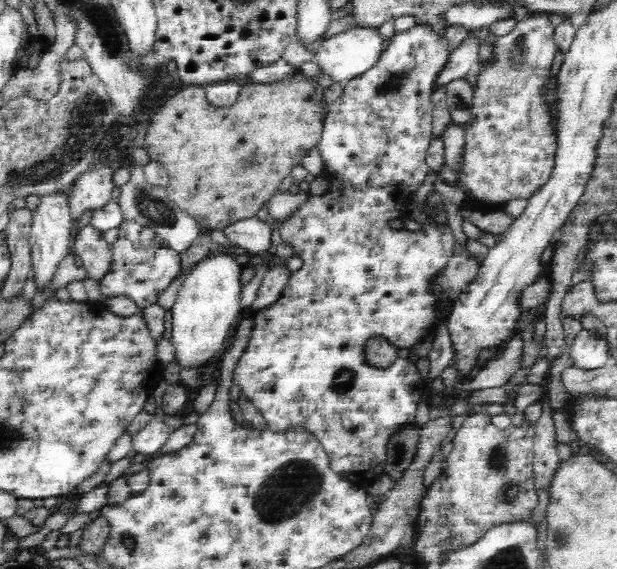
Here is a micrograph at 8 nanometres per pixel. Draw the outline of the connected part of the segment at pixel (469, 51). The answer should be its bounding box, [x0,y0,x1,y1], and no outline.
[431,36,478,92]

